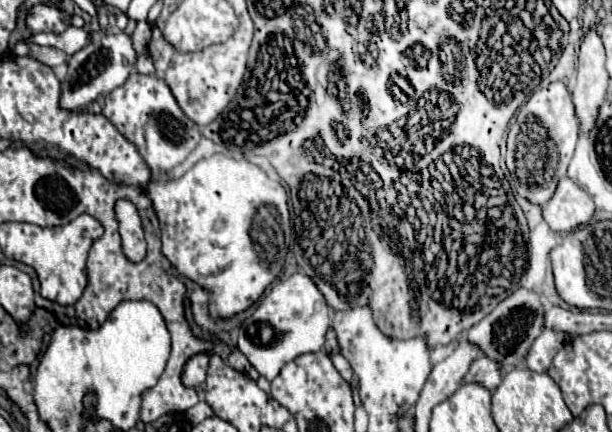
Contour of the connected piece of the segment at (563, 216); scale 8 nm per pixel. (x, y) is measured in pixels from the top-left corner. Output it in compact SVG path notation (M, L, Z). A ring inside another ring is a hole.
M562 178L552 200L542 208L542 214L552 230L570 232L590 222L594 210L596 206L592 196L570 178Z

